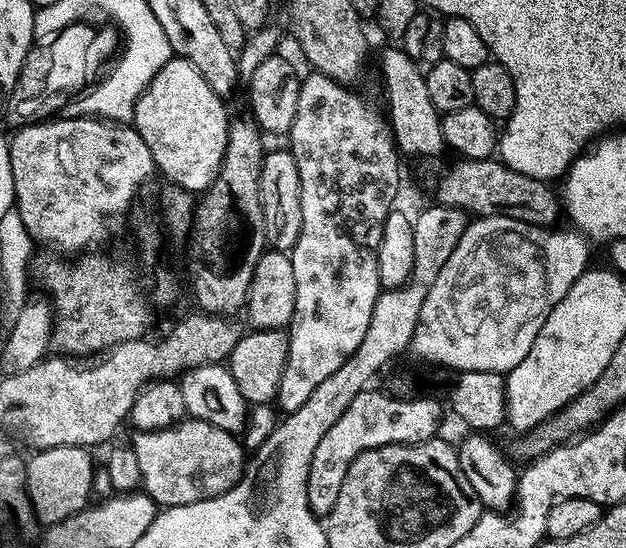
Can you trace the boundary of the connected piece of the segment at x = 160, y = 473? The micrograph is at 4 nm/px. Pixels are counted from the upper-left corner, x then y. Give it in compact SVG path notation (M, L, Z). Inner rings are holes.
M185 418L170 427L160 430L133 432L131 447L138 460L142 489L153 502L160 507L179 507L195 504L198 500L210 500L234 488L246 472L248 453L246 455L238 437L228 430L199 419Z

